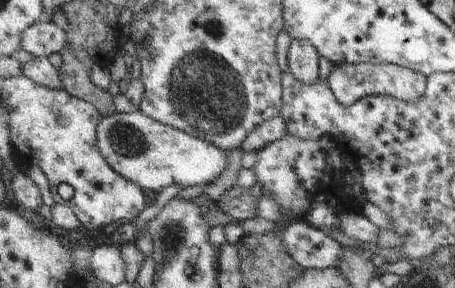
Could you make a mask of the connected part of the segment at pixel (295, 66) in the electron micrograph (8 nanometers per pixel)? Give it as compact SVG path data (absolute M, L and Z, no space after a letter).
M292 39L288 51L290 73L307 85L319 80L319 51L308 41Z

